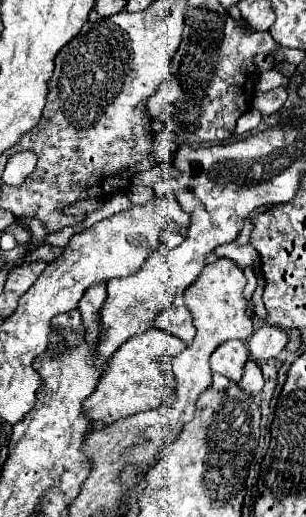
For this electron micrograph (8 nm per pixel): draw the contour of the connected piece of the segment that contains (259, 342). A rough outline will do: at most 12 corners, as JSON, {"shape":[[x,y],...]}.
{"shape":[[265,324],[247,348],[253,360],[267,362],[287,344],[287,332]]}

